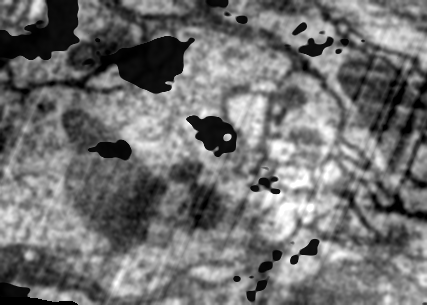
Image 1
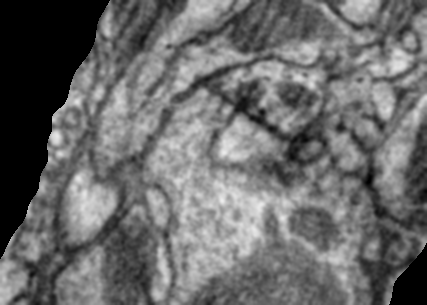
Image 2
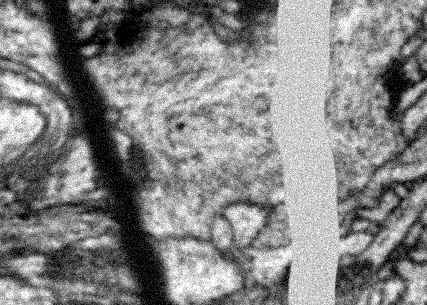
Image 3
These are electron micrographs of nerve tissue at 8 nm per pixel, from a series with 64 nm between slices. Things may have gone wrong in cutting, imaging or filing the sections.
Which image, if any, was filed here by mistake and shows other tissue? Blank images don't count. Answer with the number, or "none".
none

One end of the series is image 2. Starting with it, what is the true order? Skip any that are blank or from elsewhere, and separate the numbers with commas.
2, 1, 3

